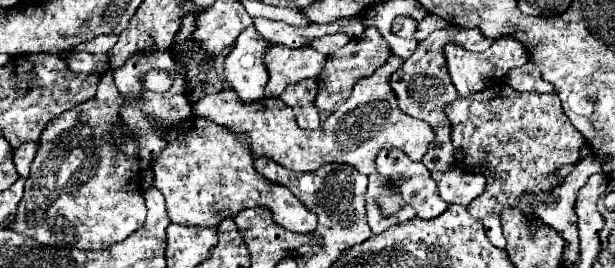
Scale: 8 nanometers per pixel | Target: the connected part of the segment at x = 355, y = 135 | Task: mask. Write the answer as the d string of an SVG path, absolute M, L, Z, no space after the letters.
M390 56L390 60L376 70L372 76L362 78L352 96L340 104L340 110L328 116L318 130L302 130L296 122L294 112L280 98L262 98L256 102L242 102L234 90L222 90L198 100L192 110L194 114L208 118L220 126L226 126L238 136L248 136L248 148L252 158L272 158L280 166L296 172L314 172L324 164L338 162L354 166L358 172L370 176L376 172L376 154L384 146L396 146L406 152L412 160L422 160L434 132L432 128L416 118L402 114L396 96L388 84L390 76L402 66L402 58Z

